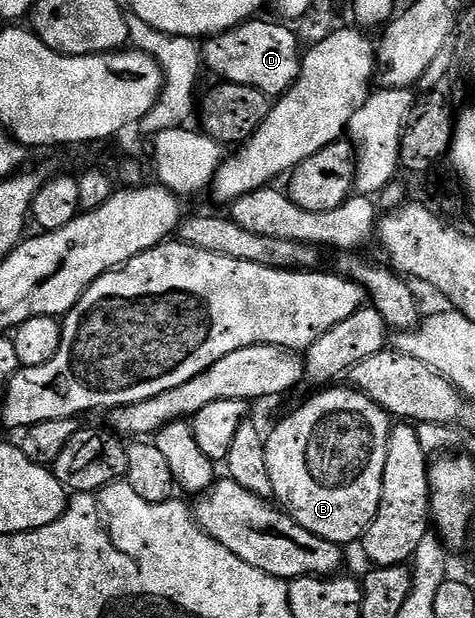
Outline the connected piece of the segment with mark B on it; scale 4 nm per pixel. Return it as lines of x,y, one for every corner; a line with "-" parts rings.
344,384
335,385
333,388
324,388
313,396
309,402
304,402
293,414
288,414
272,431
267,431
264,447
266,448
266,468
270,468
270,486
275,501
286,511
292,519
306,532
314,532
322,540
330,540
341,548
348,548
351,542
359,543
364,534
368,531
368,526
374,520
374,516
380,507
382,500
382,484
384,483
384,473
386,472
386,456
388,455
388,433
392,431
393,423
390,416
378,404
374,404
372,398
360,393
355,388
349,388

